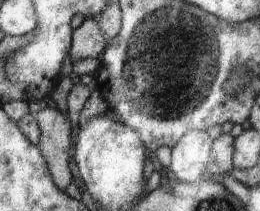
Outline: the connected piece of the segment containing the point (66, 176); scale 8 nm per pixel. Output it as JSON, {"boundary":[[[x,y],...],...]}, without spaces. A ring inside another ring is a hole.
{"boundary":[[[46,106],[34,117],[39,125],[38,146],[55,184],[60,190],[65,190],[75,174],[72,168],[75,131],[70,117],[54,106]]]}

